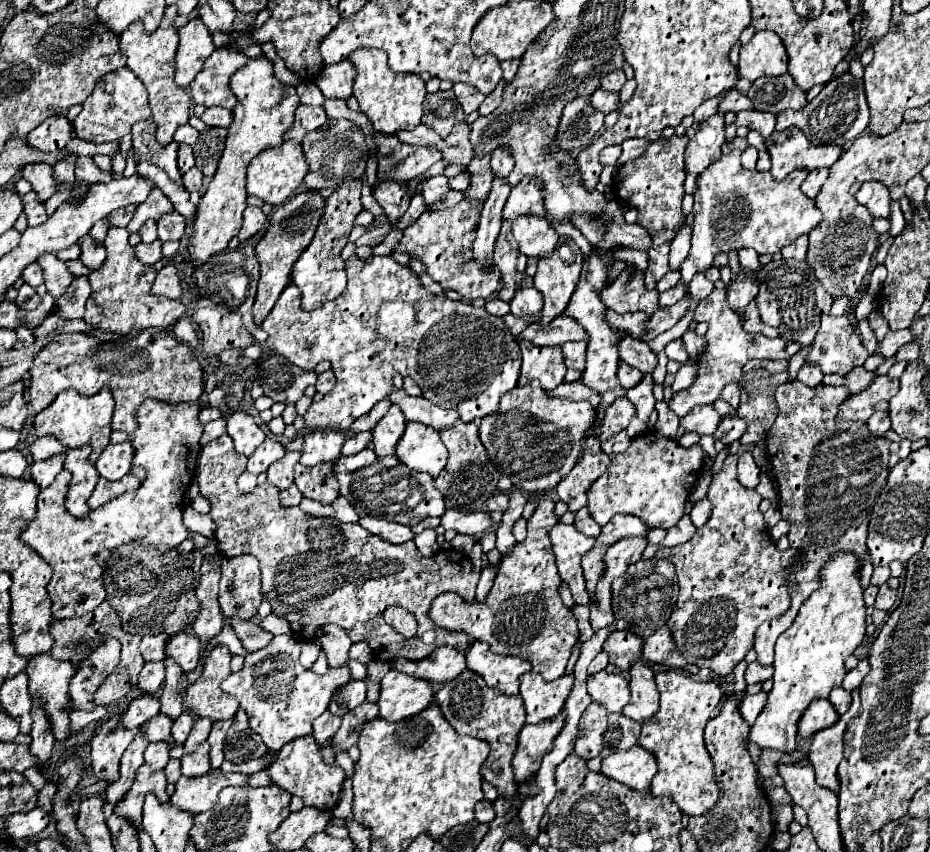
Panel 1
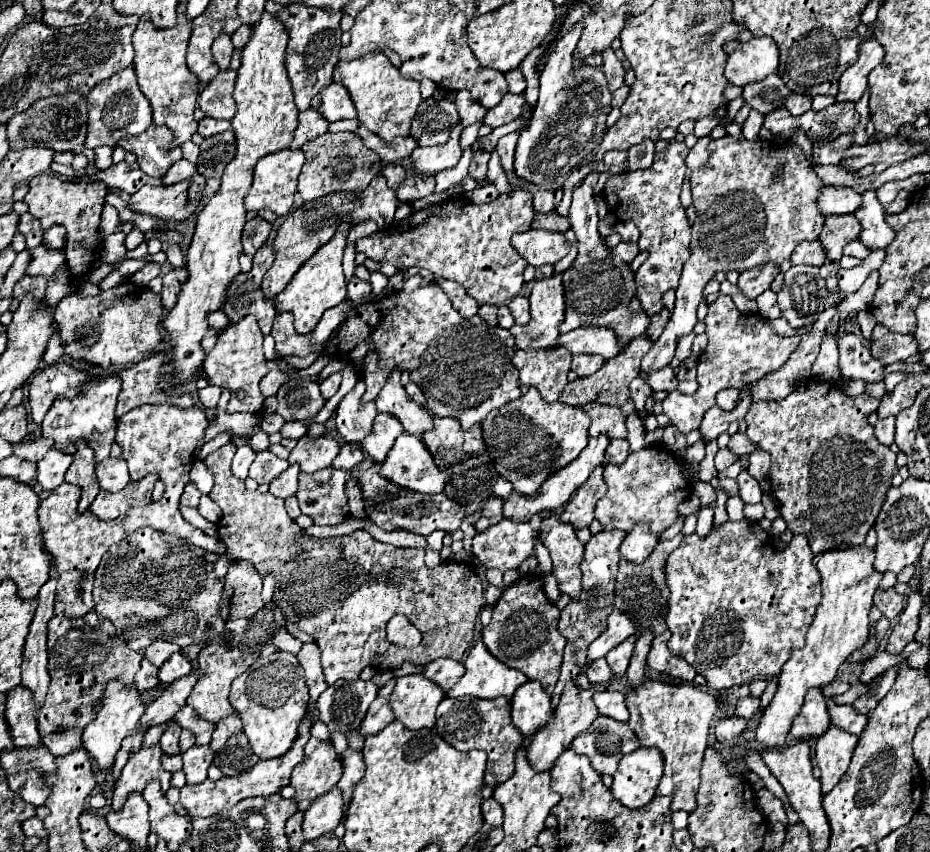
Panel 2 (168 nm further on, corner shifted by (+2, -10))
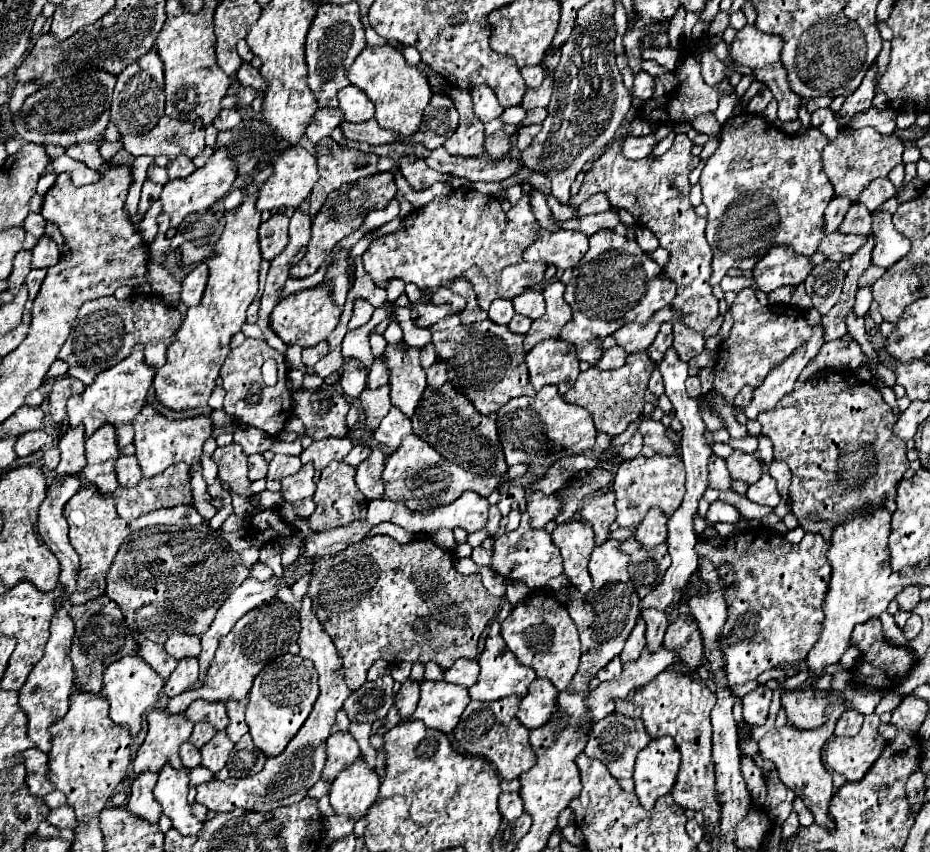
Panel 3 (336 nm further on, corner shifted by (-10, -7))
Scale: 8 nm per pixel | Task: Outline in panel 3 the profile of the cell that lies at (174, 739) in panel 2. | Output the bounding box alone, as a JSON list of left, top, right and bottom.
[179,742,201,768]

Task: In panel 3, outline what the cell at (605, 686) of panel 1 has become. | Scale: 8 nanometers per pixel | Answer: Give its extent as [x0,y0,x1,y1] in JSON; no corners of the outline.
[615,700,641,718]

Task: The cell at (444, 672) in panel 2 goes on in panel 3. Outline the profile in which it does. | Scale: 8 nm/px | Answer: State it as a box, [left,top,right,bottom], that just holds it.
[445,660,479,686]

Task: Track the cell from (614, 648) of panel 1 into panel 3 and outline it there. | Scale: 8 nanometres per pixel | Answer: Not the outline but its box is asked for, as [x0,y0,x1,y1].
[619,620,645,664]

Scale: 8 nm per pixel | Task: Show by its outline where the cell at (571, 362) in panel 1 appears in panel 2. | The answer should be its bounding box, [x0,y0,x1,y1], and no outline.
[571,355,605,377]

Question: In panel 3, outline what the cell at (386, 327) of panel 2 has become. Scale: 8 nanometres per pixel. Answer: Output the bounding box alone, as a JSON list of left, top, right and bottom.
[427,312,533,416]

